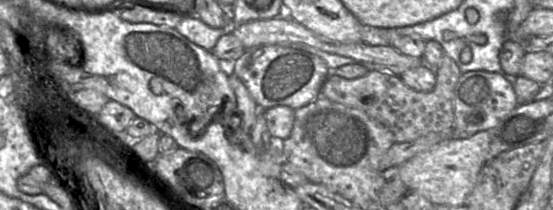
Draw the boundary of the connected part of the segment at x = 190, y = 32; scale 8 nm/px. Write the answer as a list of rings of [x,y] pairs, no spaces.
[[[197,16],[183,18],[183,20],[177,25],[175,29],[194,44],[208,51],[212,51],[221,36],[225,34],[231,34],[234,30],[232,26],[232,20],[231,28],[216,29],[206,25]]]

